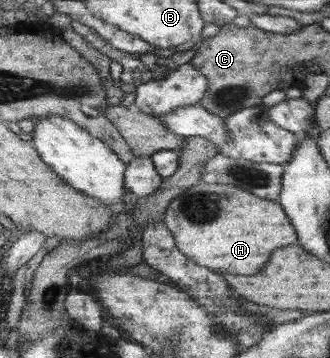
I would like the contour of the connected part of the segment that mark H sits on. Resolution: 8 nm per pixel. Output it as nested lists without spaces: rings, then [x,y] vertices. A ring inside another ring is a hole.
[[[193,185],[172,201],[163,221],[184,255],[216,273],[256,275],[276,249],[298,243],[295,225],[279,201],[266,201],[236,185]]]

